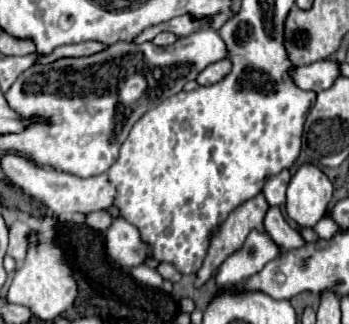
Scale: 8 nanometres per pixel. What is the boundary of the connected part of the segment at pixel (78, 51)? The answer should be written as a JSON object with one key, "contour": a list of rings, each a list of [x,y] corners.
{"contour":[[[85,41],[85,43],[77,43],[77,45],[65,45],[65,47],[57,47],[53,53],[49,55],[39,55],[37,63],[53,63],[57,59],[65,59],[65,57],[89,57],[95,55],[99,51],[105,51],[105,43],[99,41]]]}

